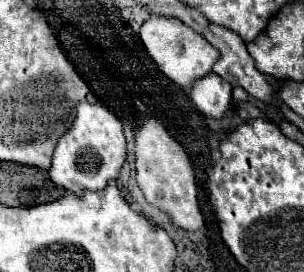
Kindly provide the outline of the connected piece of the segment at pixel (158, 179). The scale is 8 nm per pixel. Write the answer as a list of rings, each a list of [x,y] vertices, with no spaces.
[[[145,117],[143,125],[137,131],[137,185],[143,191],[145,199],[165,211],[177,227],[187,231],[205,231],[205,221],[197,201],[197,183],[191,159],[187,151],[167,133],[165,125],[153,117]]]

